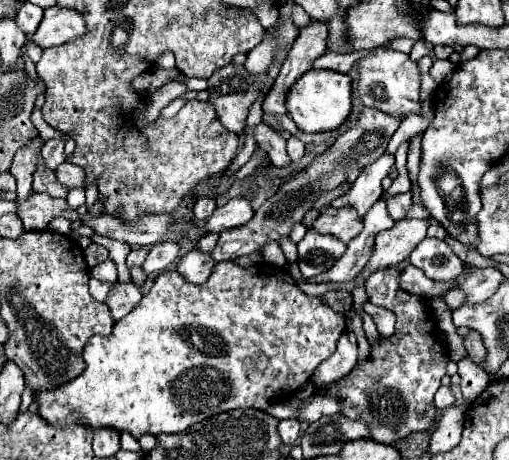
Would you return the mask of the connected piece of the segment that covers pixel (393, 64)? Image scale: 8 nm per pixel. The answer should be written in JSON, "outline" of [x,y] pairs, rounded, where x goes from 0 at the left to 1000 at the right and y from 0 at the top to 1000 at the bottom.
{"outline":[[[743,102],[703,133],[703,154],[707,154],[707,180],[703,180],[707,211],[719,233],[747,237],[750,246],[762,246],[782,259],[794,259],[806,246],[817,246],[817,250],[829,246],[825,241],[829,237],[825,150],[821,150],[821,137],[813,137],[802,120]]]}

